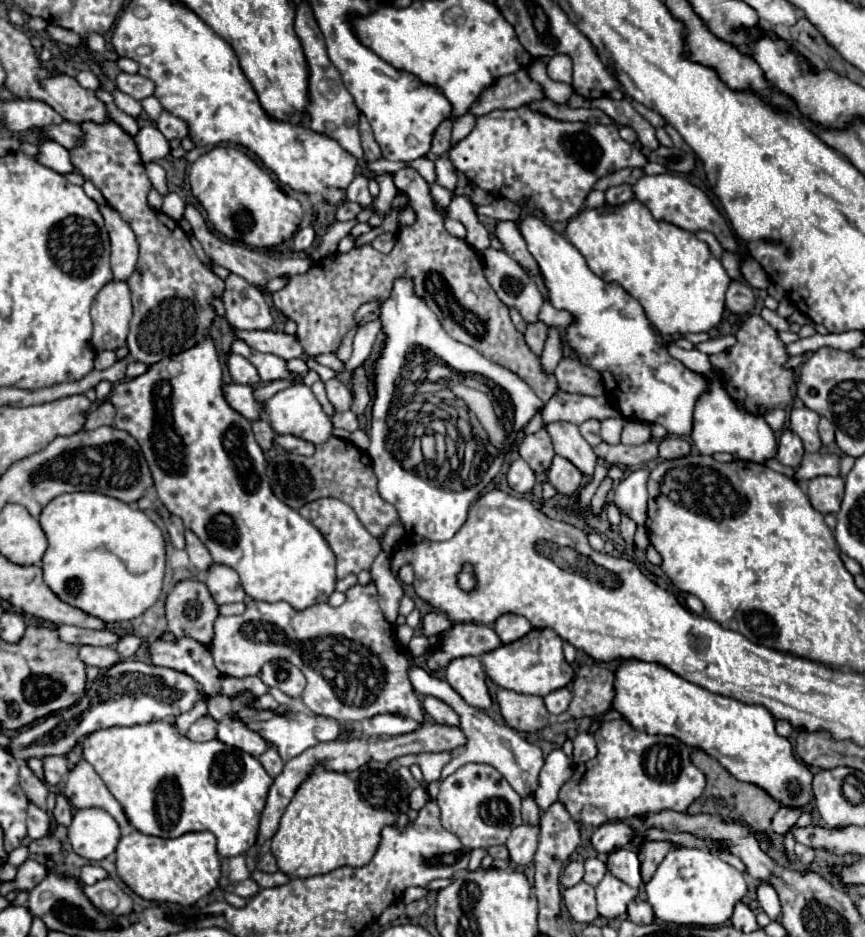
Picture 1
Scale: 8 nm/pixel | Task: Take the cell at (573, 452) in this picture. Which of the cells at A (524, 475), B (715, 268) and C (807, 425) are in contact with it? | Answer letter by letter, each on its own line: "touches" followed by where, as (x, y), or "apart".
A: apart
B: apart
C: apart

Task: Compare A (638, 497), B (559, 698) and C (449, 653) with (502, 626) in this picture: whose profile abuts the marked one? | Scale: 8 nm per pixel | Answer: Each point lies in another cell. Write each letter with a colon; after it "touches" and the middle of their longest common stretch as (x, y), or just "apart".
A: apart
B: apart
C: touches (496, 634)

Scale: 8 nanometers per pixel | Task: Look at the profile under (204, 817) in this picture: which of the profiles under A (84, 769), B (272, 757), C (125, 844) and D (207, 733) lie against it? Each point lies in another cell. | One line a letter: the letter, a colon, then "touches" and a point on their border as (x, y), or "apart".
A: touches (109, 790)
B: touches (264, 769)
C: touches (182, 835)
D: touches (199, 741)

